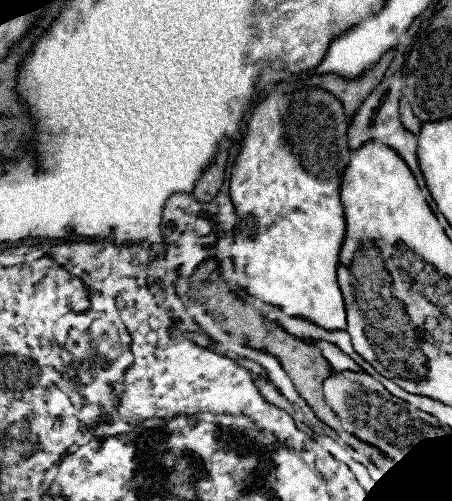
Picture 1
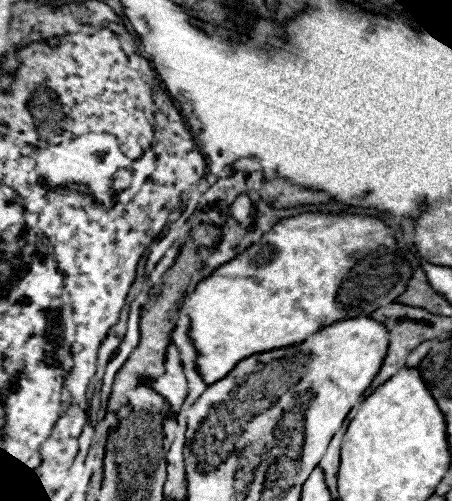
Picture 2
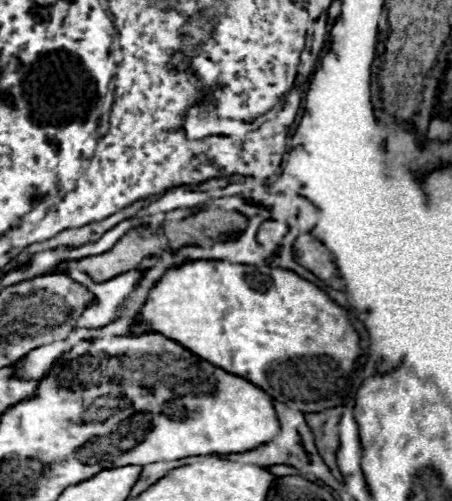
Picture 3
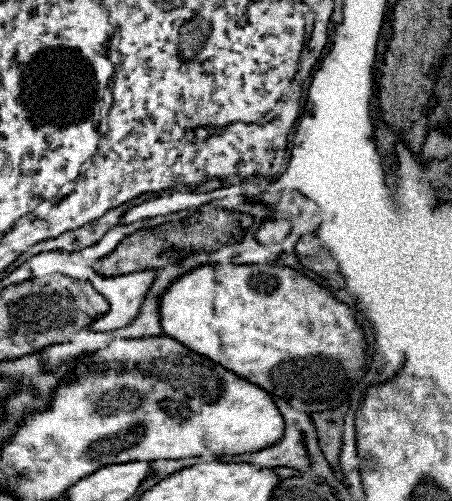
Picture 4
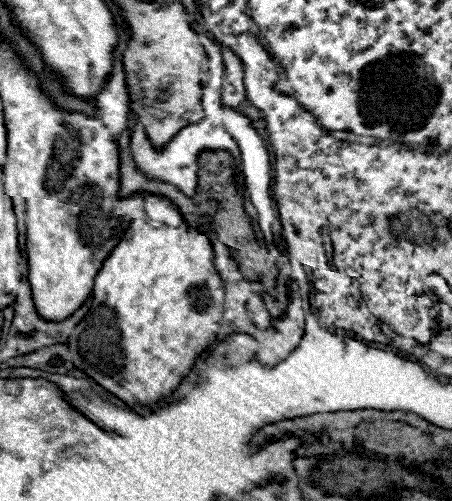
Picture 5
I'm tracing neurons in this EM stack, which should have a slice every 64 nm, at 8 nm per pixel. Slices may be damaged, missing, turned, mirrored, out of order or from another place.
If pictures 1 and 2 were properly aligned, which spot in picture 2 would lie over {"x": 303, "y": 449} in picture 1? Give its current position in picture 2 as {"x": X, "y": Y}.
{"x": 70, "y": 400}

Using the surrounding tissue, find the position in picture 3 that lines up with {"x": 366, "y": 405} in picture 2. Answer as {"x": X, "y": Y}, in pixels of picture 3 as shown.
{"x": 208, "y": 463}

